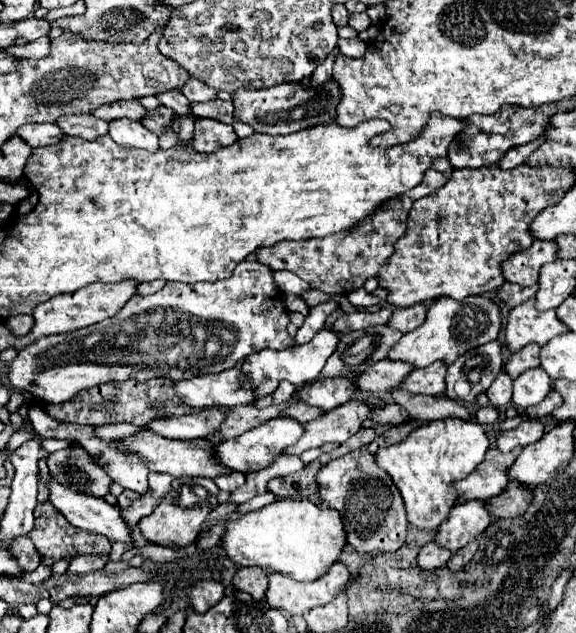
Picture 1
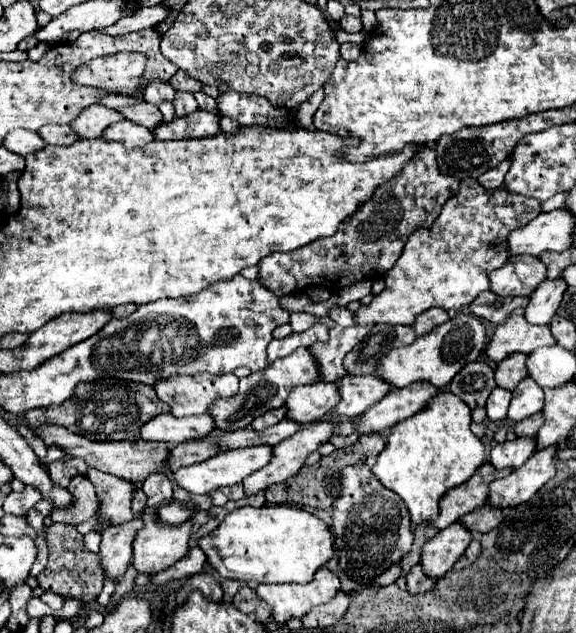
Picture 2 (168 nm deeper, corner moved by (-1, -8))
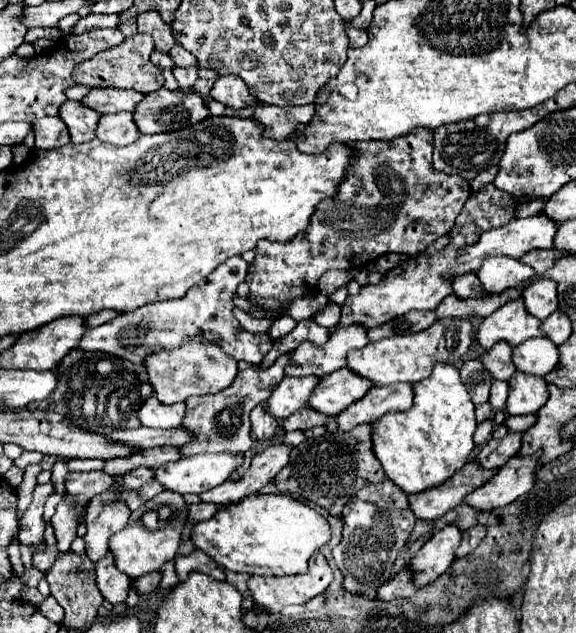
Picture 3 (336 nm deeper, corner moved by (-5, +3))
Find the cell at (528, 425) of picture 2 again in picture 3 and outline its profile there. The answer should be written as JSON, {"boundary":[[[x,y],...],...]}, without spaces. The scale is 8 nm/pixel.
{"boundary":[[[525,414],[525,416],[509,416],[505,420],[505,426],[507,426],[507,432],[525,432],[531,424],[535,424],[537,416],[535,414]]]}

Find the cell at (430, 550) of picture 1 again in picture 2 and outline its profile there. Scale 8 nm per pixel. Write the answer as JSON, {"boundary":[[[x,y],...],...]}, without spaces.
{"boundary":[[[421,563],[413,565],[411,571],[407,573],[407,589],[409,589],[411,593],[423,593],[423,591],[427,591],[427,589],[433,589],[435,585],[437,585],[437,579],[425,575],[423,569],[421,569]]]}

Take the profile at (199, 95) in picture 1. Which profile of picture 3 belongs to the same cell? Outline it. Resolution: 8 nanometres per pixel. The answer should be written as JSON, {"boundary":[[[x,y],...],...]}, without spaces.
{"boundary":[[[175,44],[169,54],[171,54],[175,66],[183,66],[183,68],[185,68],[185,66],[197,66],[197,60],[195,60],[187,50],[183,50],[179,44]]]}

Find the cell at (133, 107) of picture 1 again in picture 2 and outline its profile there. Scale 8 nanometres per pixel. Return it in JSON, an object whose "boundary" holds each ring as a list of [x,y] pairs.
{"boundary":[[[99,105],[99,107],[87,107],[87,111],[83,111],[83,115],[79,115],[79,119],[75,119],[75,123],[69,125],[75,127],[75,131],[79,131],[81,139],[93,139],[99,137],[111,123],[117,123],[121,119],[125,117],[117,109]]]}

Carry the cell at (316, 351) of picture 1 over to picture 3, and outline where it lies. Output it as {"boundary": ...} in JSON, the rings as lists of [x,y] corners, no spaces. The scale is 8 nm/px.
{"boundary":[[[289,354],[279,356],[273,366],[267,370],[247,368],[239,372],[231,386],[227,386],[223,392],[211,394],[211,396],[191,396],[185,400],[185,418],[179,428],[187,430],[193,440],[189,444],[179,446],[181,456],[195,456],[203,452],[229,452],[229,454],[245,454],[253,440],[251,440],[251,422],[249,412],[267,400],[271,396],[271,390],[279,380],[283,380],[283,368],[289,362]]]}

